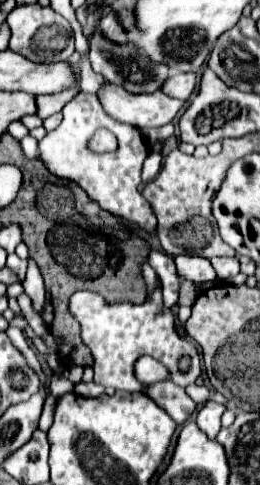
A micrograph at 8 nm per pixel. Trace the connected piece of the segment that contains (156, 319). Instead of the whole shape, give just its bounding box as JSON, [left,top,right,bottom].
[69,290,201,392]

